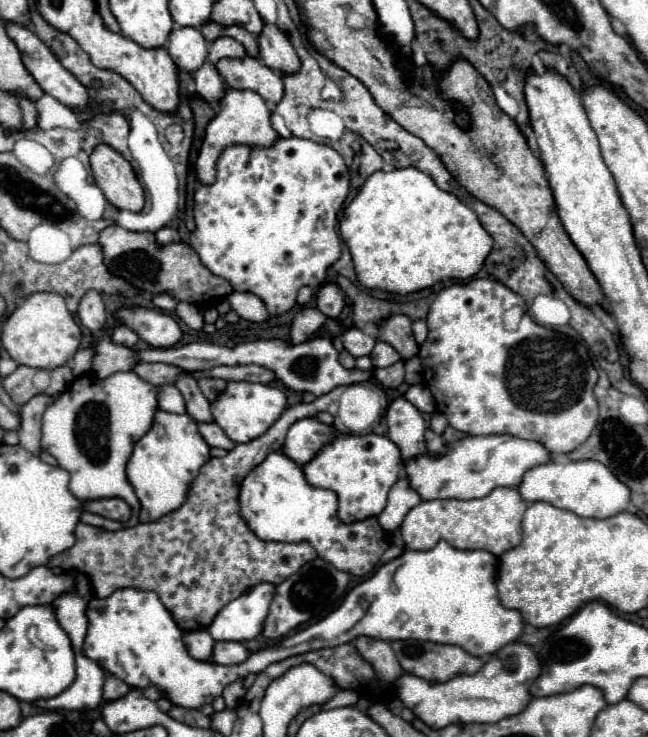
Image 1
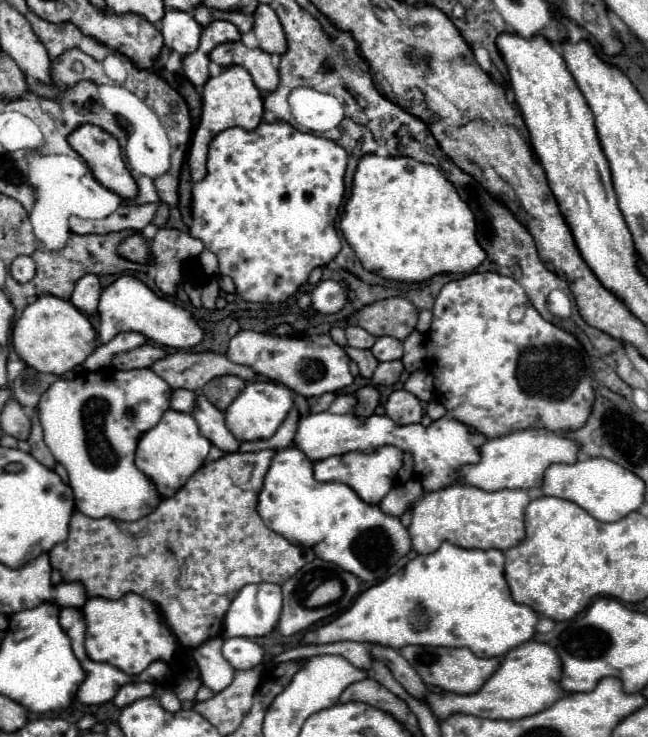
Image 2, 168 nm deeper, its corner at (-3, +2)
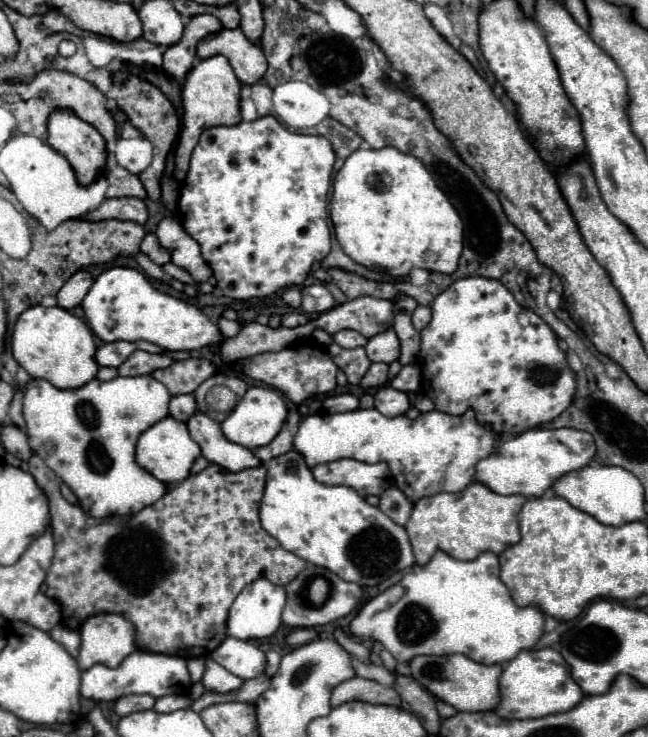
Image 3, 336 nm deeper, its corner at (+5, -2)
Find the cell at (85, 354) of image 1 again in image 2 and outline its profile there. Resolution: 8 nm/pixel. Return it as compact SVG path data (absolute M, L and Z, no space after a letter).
M130 275L118 277L110 287L102 291L98 311L100 311L100 329L98 329L100 343L108 343L120 331L136 331L146 335L146 339L158 345L172 347L172 349L188 349L198 345L204 335L202 329L196 325L194 317L186 309L176 307L170 301L158 297L142 281Z

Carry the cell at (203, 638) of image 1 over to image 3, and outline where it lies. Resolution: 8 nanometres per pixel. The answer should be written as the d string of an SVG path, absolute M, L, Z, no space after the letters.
M210 657L206 661L206 673L202 677L202 683L208 691L214 693L230 693L242 687L242 679L238 679L236 675L232 675L230 671L226 671L222 665L214 663Z

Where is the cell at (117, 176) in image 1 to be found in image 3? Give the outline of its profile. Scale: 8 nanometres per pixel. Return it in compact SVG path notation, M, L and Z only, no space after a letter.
M54 109L48 115L48 145L68 159L70 167L74 167L76 179L82 185L90 185L96 179L96 175L104 171L106 143L102 135L90 123L78 119L78 115L74 115L74 111L70 109Z

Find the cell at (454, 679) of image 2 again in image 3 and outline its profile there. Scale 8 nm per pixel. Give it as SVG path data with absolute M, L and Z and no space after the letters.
M446 655L446 657L416 657L410 661L412 677L424 685L432 695L450 703L456 711L494 711L500 703L498 679L502 675L502 665L484 665L468 659L466 655Z

